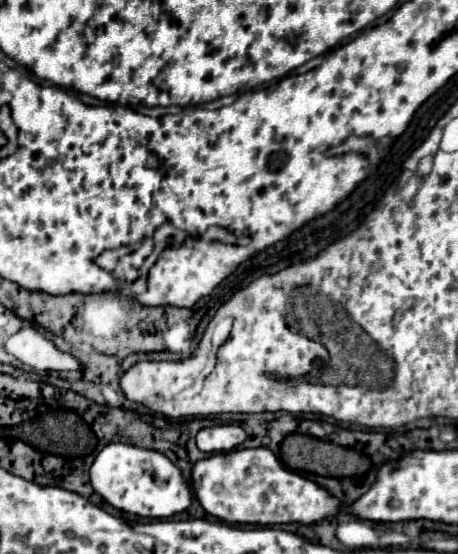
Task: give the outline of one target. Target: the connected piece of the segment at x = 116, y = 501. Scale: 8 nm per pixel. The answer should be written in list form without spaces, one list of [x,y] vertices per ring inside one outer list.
[[[110,443],[96,455],[90,467],[90,483],[94,491],[116,509],[132,515],[152,515],[154,519],[182,513],[194,501],[192,489],[182,471],[166,455],[126,443]]]

